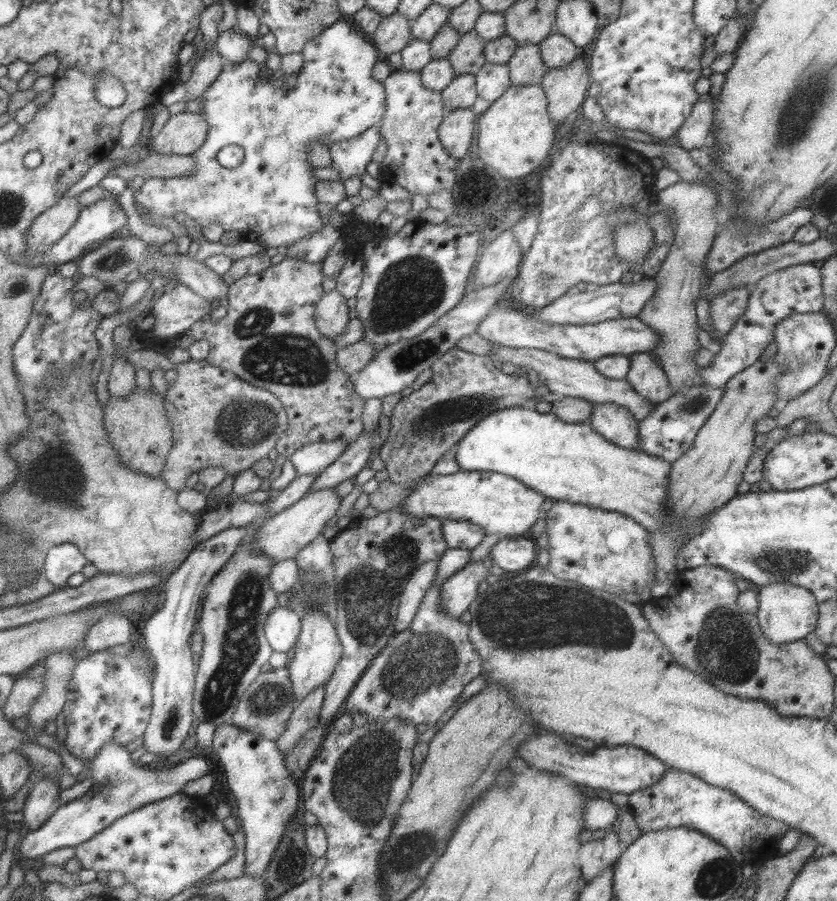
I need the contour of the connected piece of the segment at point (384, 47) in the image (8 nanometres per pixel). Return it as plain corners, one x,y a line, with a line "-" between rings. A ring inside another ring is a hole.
395,11
389,16
382,17
371,34
371,43
384,58
385,55
392,52
400,52
413,38
410,31
410,20

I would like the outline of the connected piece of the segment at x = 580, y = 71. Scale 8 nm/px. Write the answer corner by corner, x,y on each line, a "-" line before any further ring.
581,54
562,67
548,68
539,86
545,92
547,114
553,123
561,123
576,113
585,100
591,82

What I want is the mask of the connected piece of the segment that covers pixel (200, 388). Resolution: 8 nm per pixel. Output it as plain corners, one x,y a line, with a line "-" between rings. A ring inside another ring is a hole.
205,360
177,363
174,368
176,378
166,388
163,398
165,416
172,424
172,447
159,474
170,489
180,491
187,476
202,468
220,466
229,474
249,469
253,461
266,457
273,450
275,441
288,425
283,405
275,395
237,378
232,372
207,364

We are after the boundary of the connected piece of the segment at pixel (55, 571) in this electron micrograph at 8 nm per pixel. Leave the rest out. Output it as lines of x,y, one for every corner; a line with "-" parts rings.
64,542
46,546
44,549
46,554
41,573
43,578
55,587
65,586
69,576
81,572
87,565
87,560
74,544

